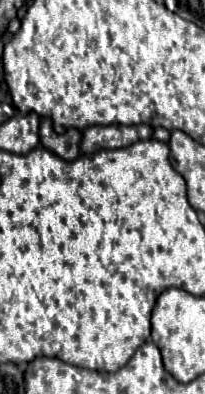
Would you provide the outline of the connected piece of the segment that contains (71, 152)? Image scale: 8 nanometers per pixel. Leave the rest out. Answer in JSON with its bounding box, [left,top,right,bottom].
[39,118,81,160]

